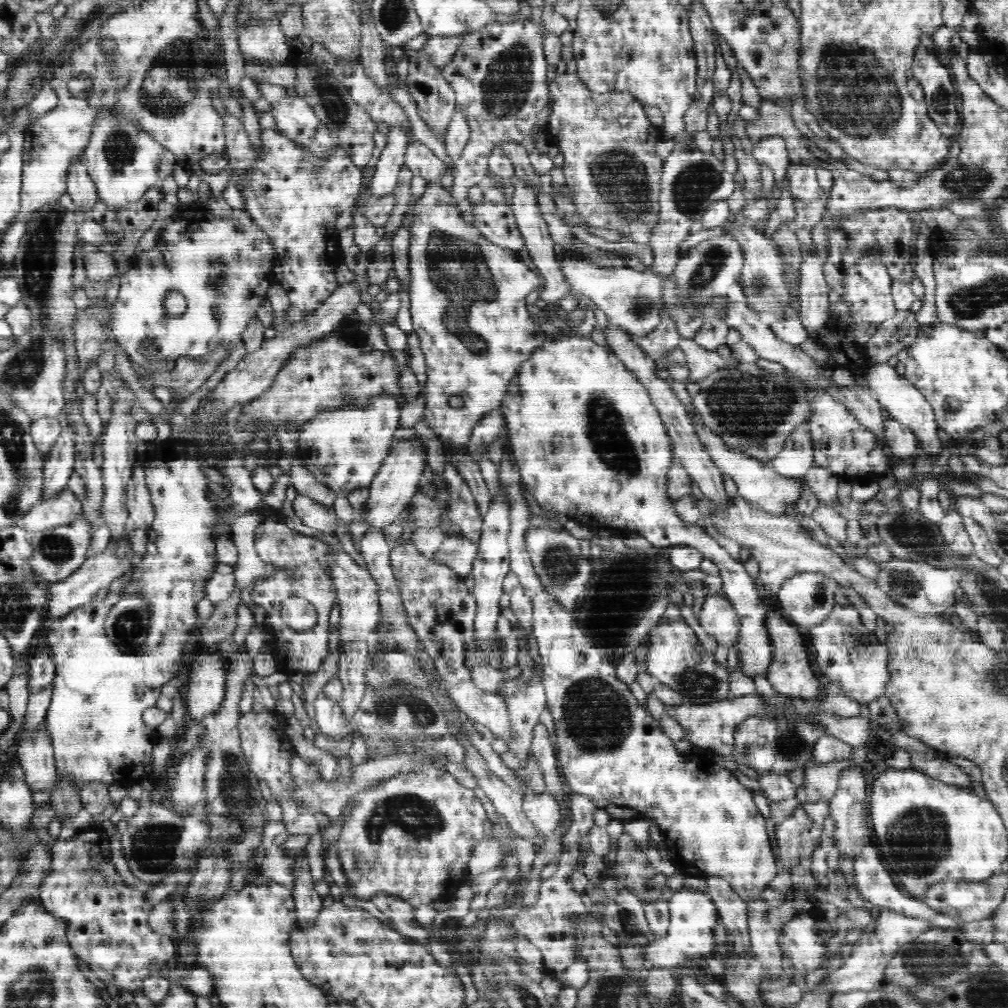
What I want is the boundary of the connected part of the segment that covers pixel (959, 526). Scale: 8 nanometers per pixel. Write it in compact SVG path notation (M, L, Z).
M954 505L948 510L939 525L940 534L951 546L951 556L968 558L973 554L973 544L963 525L963 517Z

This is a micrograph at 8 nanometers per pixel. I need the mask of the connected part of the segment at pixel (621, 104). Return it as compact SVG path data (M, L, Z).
M576 74L558 75L549 84L549 94L553 107L546 136L564 155L565 184L574 193L571 202L576 205L578 216L588 227L616 230L624 233L622 241L648 245L660 221L659 197L664 159L656 155L654 148L663 138L661 129L650 122L644 105L629 92L593 92Z

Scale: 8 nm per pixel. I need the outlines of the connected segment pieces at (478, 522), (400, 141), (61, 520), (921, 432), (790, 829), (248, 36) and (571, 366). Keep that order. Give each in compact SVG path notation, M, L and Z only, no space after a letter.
M446 462L443 478L450 489L450 500L446 506L450 512L446 513L454 528L460 527L462 534L473 542L479 544L483 519L476 511L477 504L472 496L470 487L464 477L458 473L456 466Z
M400 123L389 128L387 143L381 150L381 155L371 179L371 195L382 197L392 194L398 186L398 175L405 164L406 152L408 152L408 133Z
M66 488L60 494L52 496L50 500L34 504L21 519L20 526L35 533L40 530L50 530L54 526L72 524L76 520L83 520L82 502Z
M872 363L866 370L867 384L874 392L881 406L886 409L891 418L905 424L917 436L917 441L923 452L934 457L940 457L943 443L938 437L938 423L935 412L925 396L907 379L896 372L888 363Z
M830 801L802 803L780 824L775 826L774 840L778 846L776 866L788 870L802 860L811 858L814 848L820 845L823 822L829 815Z
M272 18L268 22L252 22L238 29L238 34L239 51L246 60L257 60L262 66L286 65L289 45L285 43L285 34L280 28L278 18Z
M568 336L568 338L554 338L554 340L545 340L542 345L530 354L530 356L522 362L522 366L518 368L516 376L510 380L507 388L506 396L501 402L501 409L505 416L505 437L509 440L509 448L511 449L512 457L518 463L519 473L521 474L521 481L525 484L525 488L529 490L536 500L536 504L540 506L546 513L557 512L564 514L569 519L584 522L587 526L598 526L608 529L611 534L616 536L626 536L630 532L644 536L650 544L658 547L676 547L676 546L691 546L702 553L702 556L711 560L717 568L719 568L719 575L723 580L722 591L729 601L734 605L738 617L740 617L740 632L738 632L737 649L739 651L738 669L754 681L756 676L766 676L769 674L770 664L772 664L772 645L769 634L766 630L765 620L769 616L770 606L765 605L760 595L760 586L756 584L756 580L750 577L750 574L744 569L744 564L737 561L720 546L718 542L710 537L702 527L697 524L690 524L682 521L680 515L676 513L674 507L675 501L668 498L668 470L673 464L674 459L672 455L673 446L671 440L667 435L667 430L663 424L660 413L654 406L653 400L648 394L648 389L636 378L636 375L627 367L619 358L616 358L613 350L608 350L608 347L598 346L596 342L592 342L590 338L584 336Z

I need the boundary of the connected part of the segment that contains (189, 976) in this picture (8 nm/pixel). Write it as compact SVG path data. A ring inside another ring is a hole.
M194 966L191 969L166 967L161 969L163 977L170 983L175 982L178 986L183 986L184 990L196 996L211 996L214 990L213 976L207 968Z

